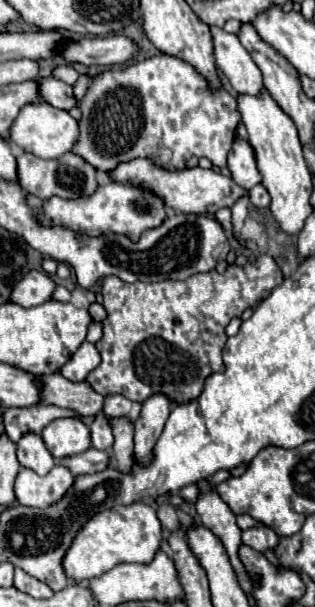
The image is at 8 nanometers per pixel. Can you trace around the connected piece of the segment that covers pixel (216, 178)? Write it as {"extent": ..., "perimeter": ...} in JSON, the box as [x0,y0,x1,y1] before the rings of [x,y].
{"extent":[110,158,248,214],"perimeter":[[[146,158],[124,162],[114,172],[110,172],[110,176],[118,182],[132,182],[154,192],[156,196],[164,198],[168,208],[184,214],[214,214],[220,208],[232,208],[238,198],[248,194],[248,190],[240,188],[230,176],[222,176],[214,170],[202,170],[198,166],[192,170],[164,170]]]}

